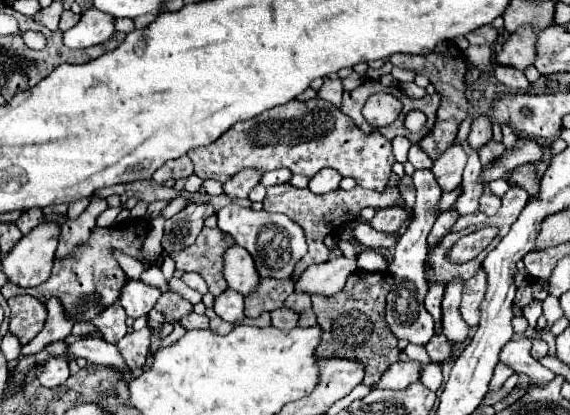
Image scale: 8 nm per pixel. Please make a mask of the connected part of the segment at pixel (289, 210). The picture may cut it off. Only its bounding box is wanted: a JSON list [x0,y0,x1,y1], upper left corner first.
[263,173,401,277]

